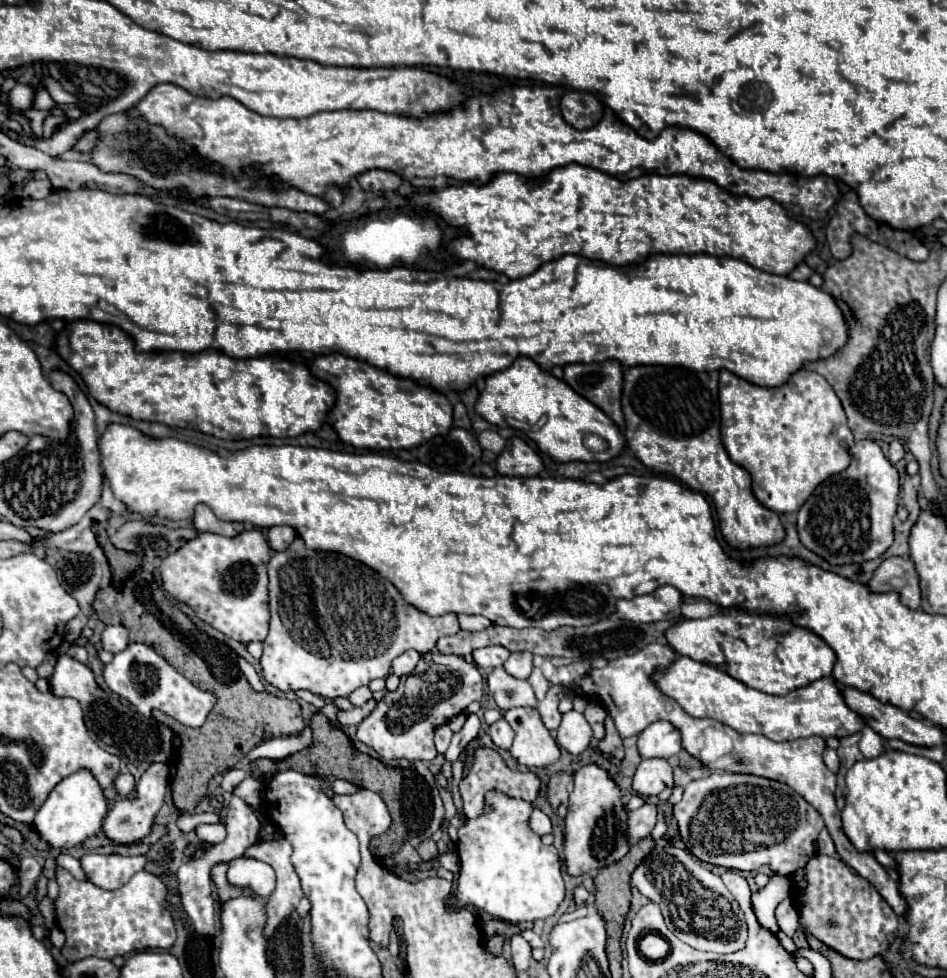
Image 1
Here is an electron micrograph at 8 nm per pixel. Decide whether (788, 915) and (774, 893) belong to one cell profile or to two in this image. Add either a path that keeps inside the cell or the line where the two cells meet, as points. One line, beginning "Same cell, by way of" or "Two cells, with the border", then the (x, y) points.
Two cells, with the border (781, 930), (779, 928), (775, 916), (775, 910), (778, 908), (778, 905), (782, 901), (785, 901), (788, 897), (791, 897)

